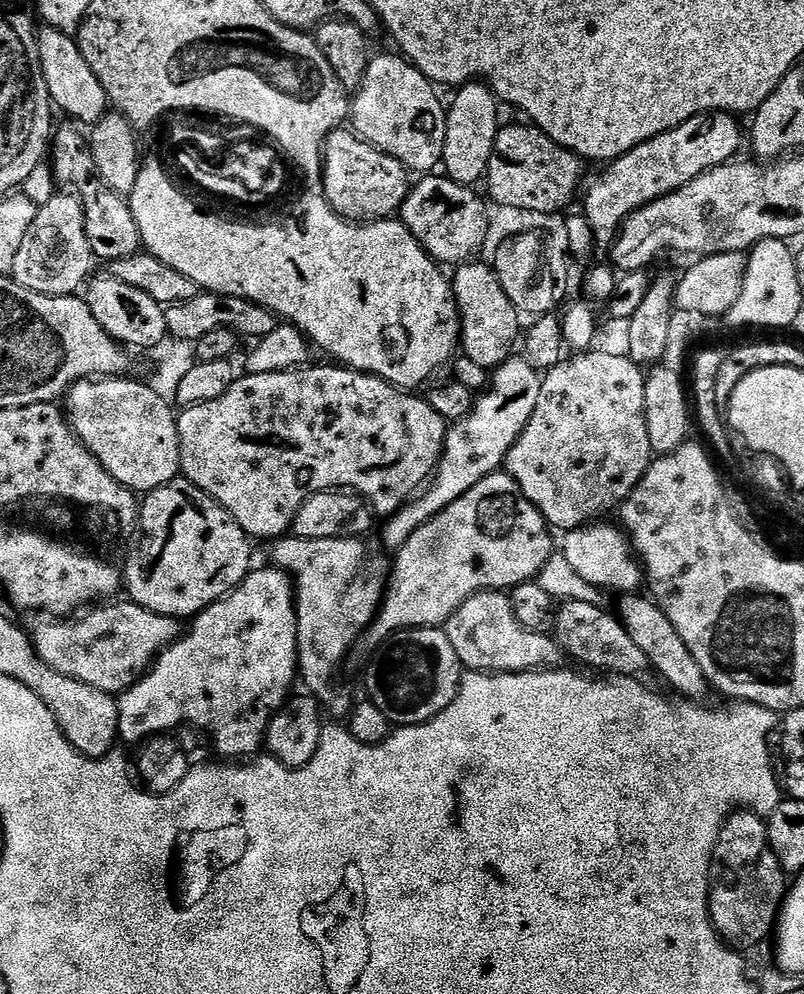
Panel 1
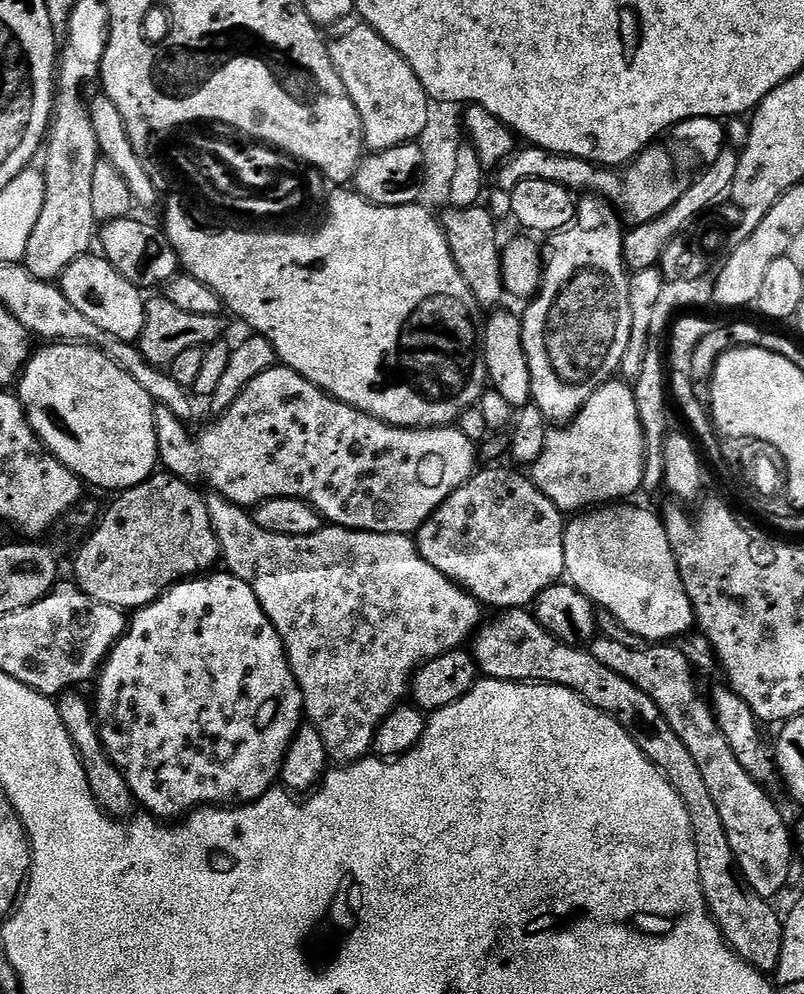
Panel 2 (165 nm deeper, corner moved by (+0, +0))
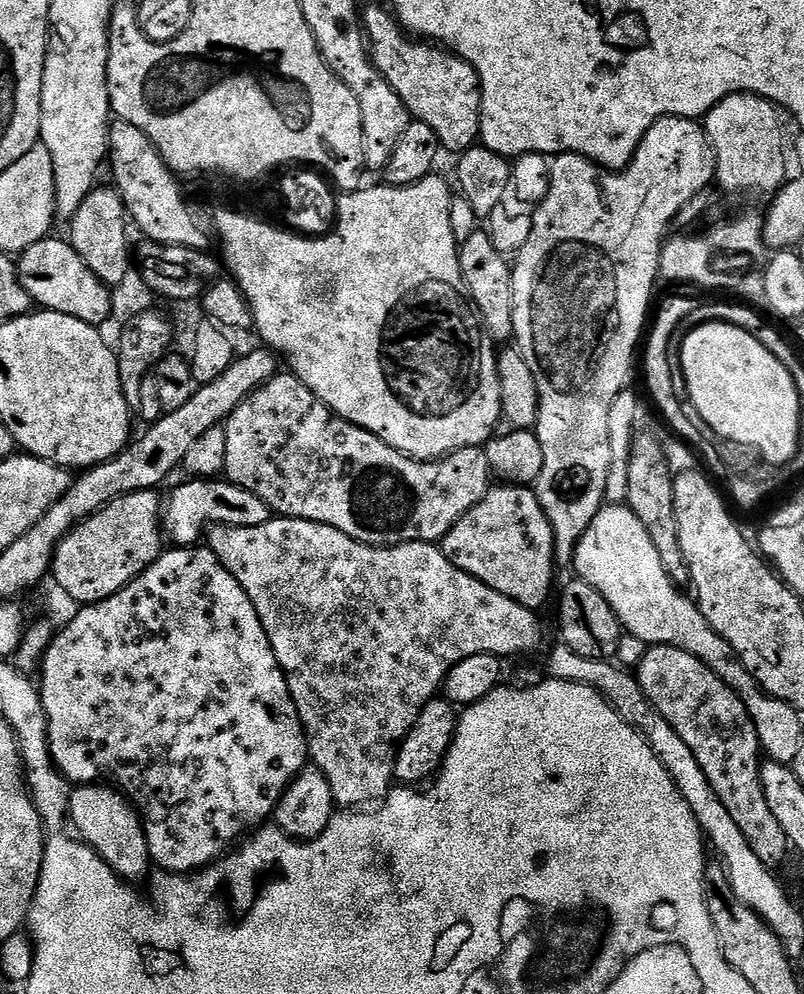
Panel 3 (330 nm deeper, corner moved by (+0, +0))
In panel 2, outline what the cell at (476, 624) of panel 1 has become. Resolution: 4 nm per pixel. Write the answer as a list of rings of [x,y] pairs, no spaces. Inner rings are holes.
[[[513,608],[497,616],[500,617],[489,628],[481,627],[475,637],[474,659],[477,669],[489,680],[560,684],[579,694],[600,712],[616,717],[617,722],[632,735],[644,757],[667,776],[670,786],[674,786],[682,798],[686,814],[690,814],[702,894],[708,904],[708,911],[720,928],[724,943],[757,972],[775,973],[783,944],[784,926],[781,917],[776,917],[775,910],[768,905],[771,903],[765,897],[757,896],[746,887],[730,850],[730,838],[726,826],[722,826],[718,806],[714,806],[714,798],[710,798],[710,789],[706,787],[706,781],[702,779],[694,758],[690,758],[690,750],[682,746],[682,738],[674,734],[662,710],[658,710],[658,706],[654,706],[652,699],[642,694],[634,682],[626,682],[622,674],[614,674],[614,670],[602,666],[602,662],[598,662],[590,650],[571,648],[555,640],[537,623],[531,611]]]

